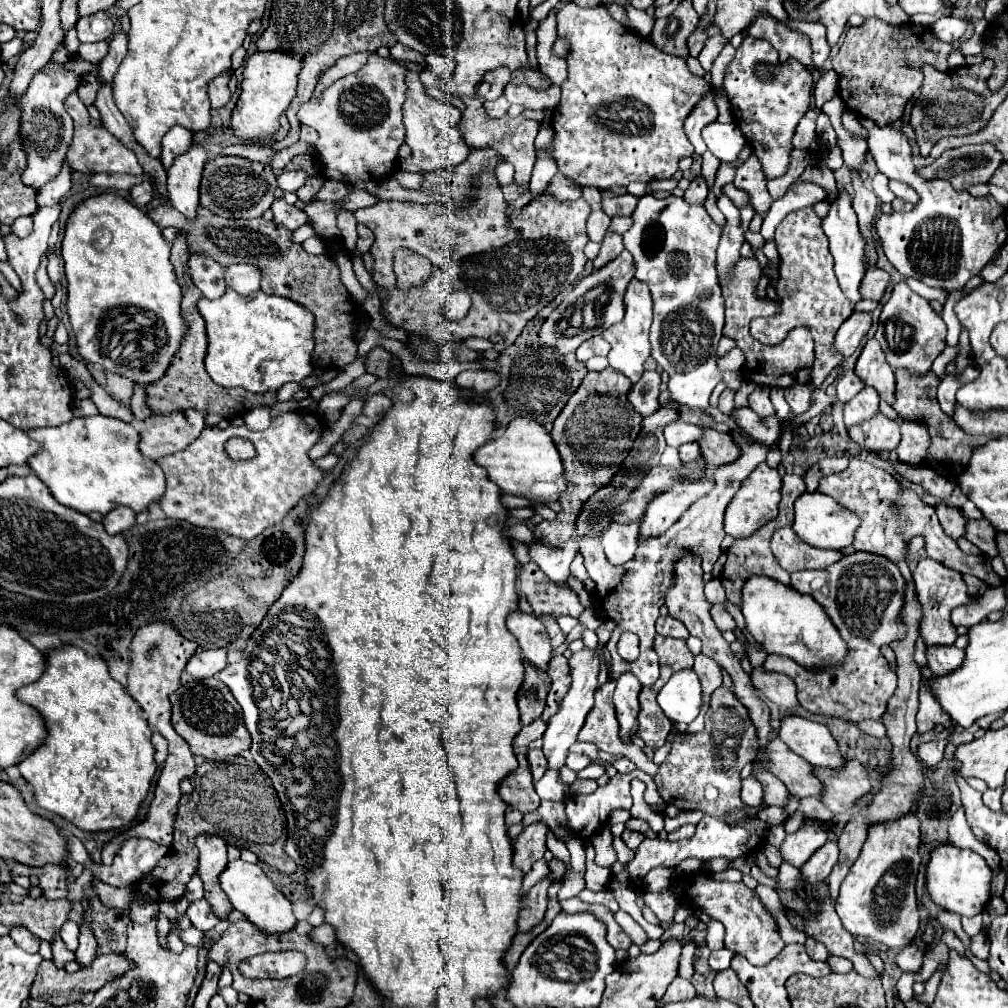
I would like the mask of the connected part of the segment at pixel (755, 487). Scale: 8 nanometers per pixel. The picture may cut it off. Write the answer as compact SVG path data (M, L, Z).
M766 462L756 466L756 470L742 482L740 490L732 498L732 502L726 508L724 514L724 532L732 538L748 538L758 528L762 528L766 522L774 520L778 514L778 502L780 502L780 488L782 480L776 470L772 470Z

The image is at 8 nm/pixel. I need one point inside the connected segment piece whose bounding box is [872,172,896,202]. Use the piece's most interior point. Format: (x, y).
(879, 184)

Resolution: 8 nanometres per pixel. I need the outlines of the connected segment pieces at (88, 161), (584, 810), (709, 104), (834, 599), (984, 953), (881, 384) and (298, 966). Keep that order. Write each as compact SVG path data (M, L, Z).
M76 92L70 94L64 100L64 106L66 106L66 110L70 112L70 116L74 120L74 138L72 138L68 156L66 156L72 170L90 172L90 174L98 174L98 172L122 172L122 174L134 174L134 176L142 174L140 164L136 160L136 154L130 148L126 148L124 144L120 144L120 140L116 140L108 130L90 124L88 110L80 102L80 98L78 98Z
M632 770L628 774L616 774L610 778L606 786L600 786L592 794L578 796L578 802L574 806L574 812L570 812L570 826L584 826L582 832L578 832L580 838L590 838L592 832L596 832L600 826L606 826L608 816L616 808L630 810L632 808L632 796L630 796L630 782L638 778L646 784L648 774L642 770Z
M712 90L712 94L704 102L700 102L700 106L696 106L696 110L692 110L692 114L684 122L684 132L694 146L694 154L706 152L706 144L700 136L700 130L704 126L708 126L710 122L714 122L716 116L718 116L718 110L716 110L716 104L714 104L714 90Z
M854 552L844 556L840 562L824 568L824 570L804 570L792 574L792 588L798 592L810 594L830 616L830 620L838 626L840 636L848 642L848 658L844 660L844 666L828 668L828 670L804 670L802 666L796 666L790 658L784 656L768 656L762 664L766 672L780 672L794 680L798 688L798 702L802 708L806 708L812 714L826 714L834 718L842 718L848 722L860 722L866 718L880 720L890 696L896 690L896 674L890 670L888 660L882 656L880 648L884 644L890 644L894 640L904 638L904 626L900 622L900 610L904 602L904 578L894 562L890 562L884 556L868 554L868 552Z
M976 934L976 936L972 936L970 952L972 952L976 958L986 958L986 960L988 960L988 952L990 952L988 936L986 936L986 934Z
M872 338L866 342L858 362L856 362L856 374L862 378L866 386L872 386L878 396L888 402L890 406L894 404L894 372L892 368L884 362L884 352L880 350L880 344Z
M268 952L260 956L252 956L238 964L242 976L252 980L272 978L284 980L296 976L306 966L306 956L302 952Z

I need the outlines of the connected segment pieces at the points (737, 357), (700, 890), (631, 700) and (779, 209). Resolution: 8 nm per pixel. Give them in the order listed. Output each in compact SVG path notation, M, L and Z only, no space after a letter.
M732 348L728 354L724 354L718 360L718 368L722 372L726 372L726 370L740 370L742 364L744 364L744 354L740 354L740 350L736 350L736 348Z
M698 872L692 878L674 880L670 886L666 886L666 888L662 888L658 892L644 890L644 894L642 894L644 904L660 918L662 924L672 922L674 910L678 908L678 896L680 896L680 900L684 898L684 902L690 904L692 908L696 906L696 908L704 910L712 920L722 922L724 928L726 928L724 948L728 948L734 954L744 956L750 964L764 966L766 962L770 962L772 958L776 958L776 954L782 950L782 938L780 938L778 924L776 924L774 916L762 904L762 900L758 898L758 894L754 890L750 890L748 886L744 886L744 882L714 880L712 874Z
M622 674L616 680L614 704L616 704L616 718L620 722L620 740L624 744L630 744L630 738L638 730L638 712L640 712L638 692L640 688L642 688L640 682L636 682L632 674Z
M800 182L794 184L780 200L776 200L768 212L768 216L762 222L762 230L760 234L764 236L764 240L774 238L774 228L782 222L782 218L792 212L792 210L800 210L806 206L812 206L816 202L824 202L824 200L836 200L840 194L836 192L834 196L830 196L824 188L810 184L810 182Z

